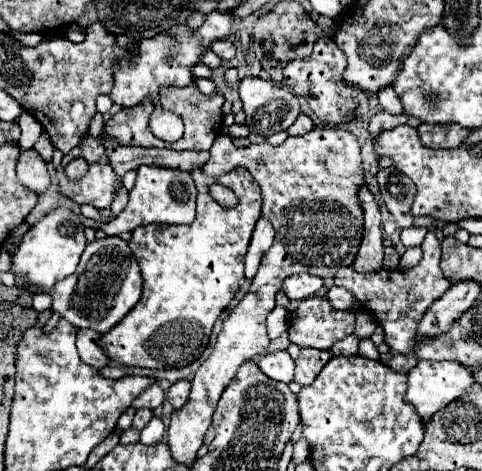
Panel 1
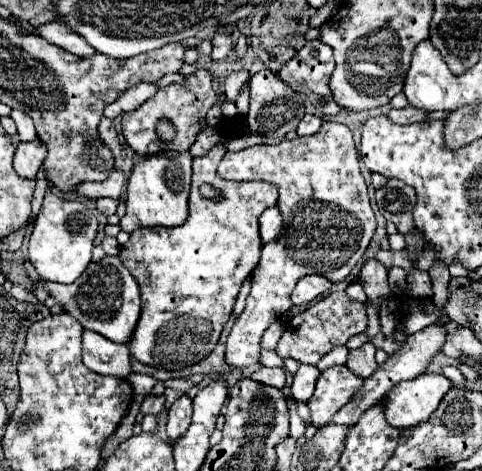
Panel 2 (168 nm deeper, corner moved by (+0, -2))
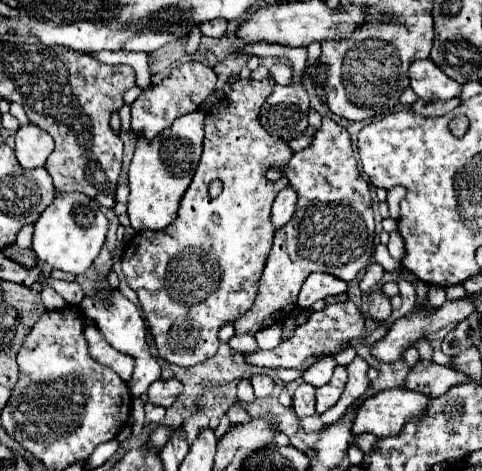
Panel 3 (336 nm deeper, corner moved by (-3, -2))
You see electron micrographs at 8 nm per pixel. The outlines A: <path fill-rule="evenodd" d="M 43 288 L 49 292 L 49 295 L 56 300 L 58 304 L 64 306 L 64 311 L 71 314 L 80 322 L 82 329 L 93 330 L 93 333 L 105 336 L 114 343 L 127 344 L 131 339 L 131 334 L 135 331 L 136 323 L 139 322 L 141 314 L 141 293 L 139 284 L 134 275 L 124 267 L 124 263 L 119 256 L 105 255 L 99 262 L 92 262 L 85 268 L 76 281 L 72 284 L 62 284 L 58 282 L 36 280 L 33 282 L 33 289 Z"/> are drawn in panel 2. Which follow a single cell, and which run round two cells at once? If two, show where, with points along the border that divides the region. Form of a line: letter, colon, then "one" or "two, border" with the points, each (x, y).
A: one

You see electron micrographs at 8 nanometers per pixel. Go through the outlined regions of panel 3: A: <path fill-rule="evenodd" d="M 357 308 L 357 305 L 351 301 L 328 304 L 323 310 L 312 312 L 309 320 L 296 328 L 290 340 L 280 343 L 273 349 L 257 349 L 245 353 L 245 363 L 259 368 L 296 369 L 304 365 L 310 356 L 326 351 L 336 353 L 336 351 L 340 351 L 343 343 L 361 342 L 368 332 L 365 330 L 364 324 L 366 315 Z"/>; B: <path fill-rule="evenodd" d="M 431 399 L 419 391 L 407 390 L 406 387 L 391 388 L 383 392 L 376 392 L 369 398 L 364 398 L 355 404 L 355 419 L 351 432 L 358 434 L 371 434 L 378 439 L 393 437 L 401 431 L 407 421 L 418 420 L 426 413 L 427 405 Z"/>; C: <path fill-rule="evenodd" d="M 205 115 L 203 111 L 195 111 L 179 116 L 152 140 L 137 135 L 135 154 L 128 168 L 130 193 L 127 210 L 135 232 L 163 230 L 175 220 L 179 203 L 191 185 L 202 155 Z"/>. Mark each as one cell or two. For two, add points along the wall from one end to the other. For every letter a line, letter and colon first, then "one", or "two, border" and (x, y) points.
A: one
B: one
C: one

